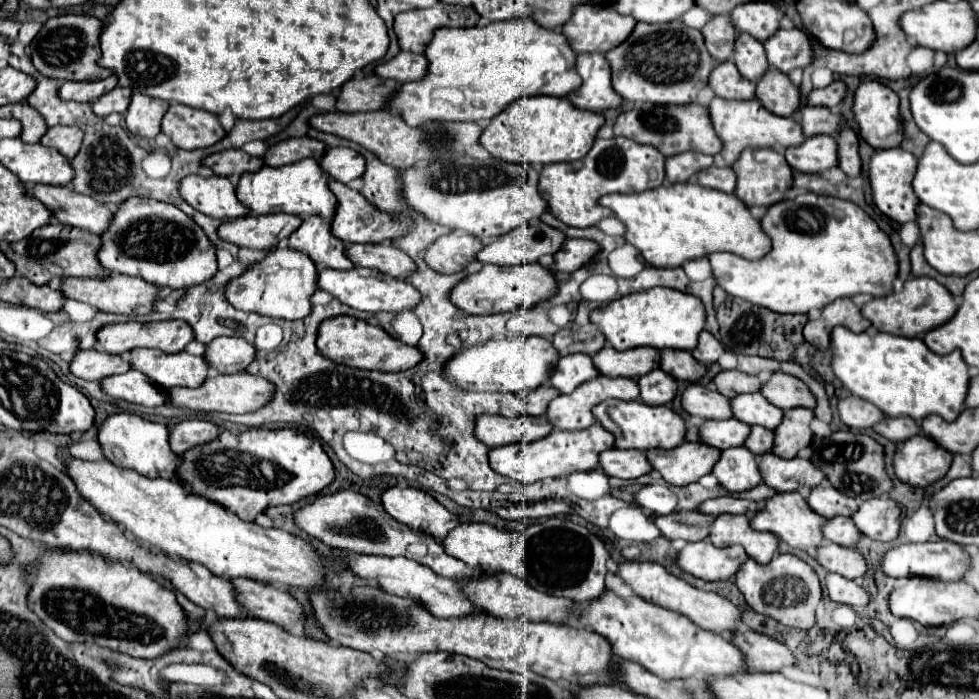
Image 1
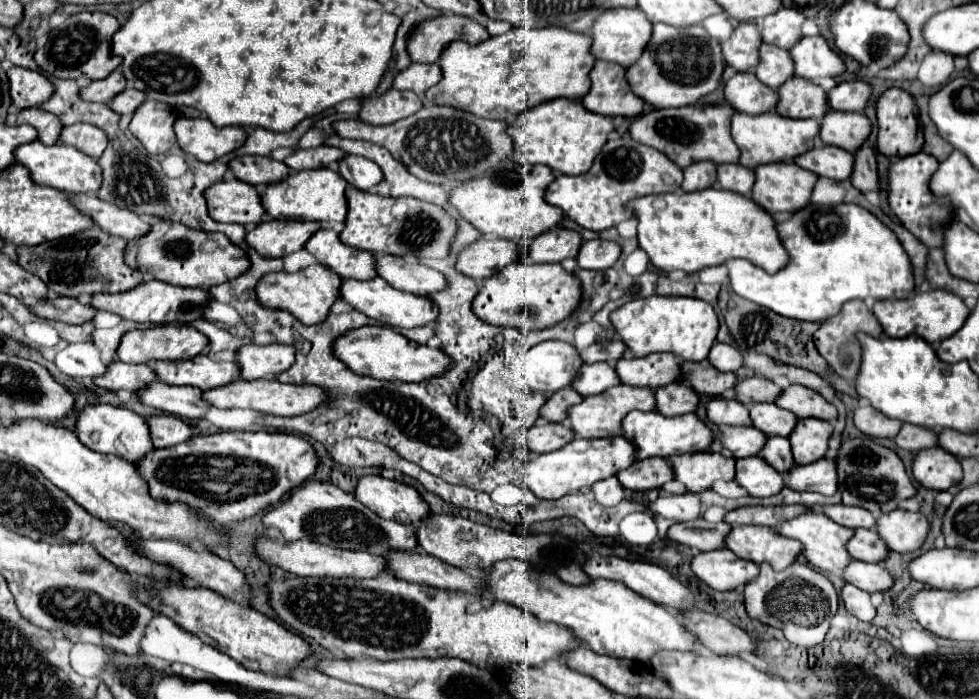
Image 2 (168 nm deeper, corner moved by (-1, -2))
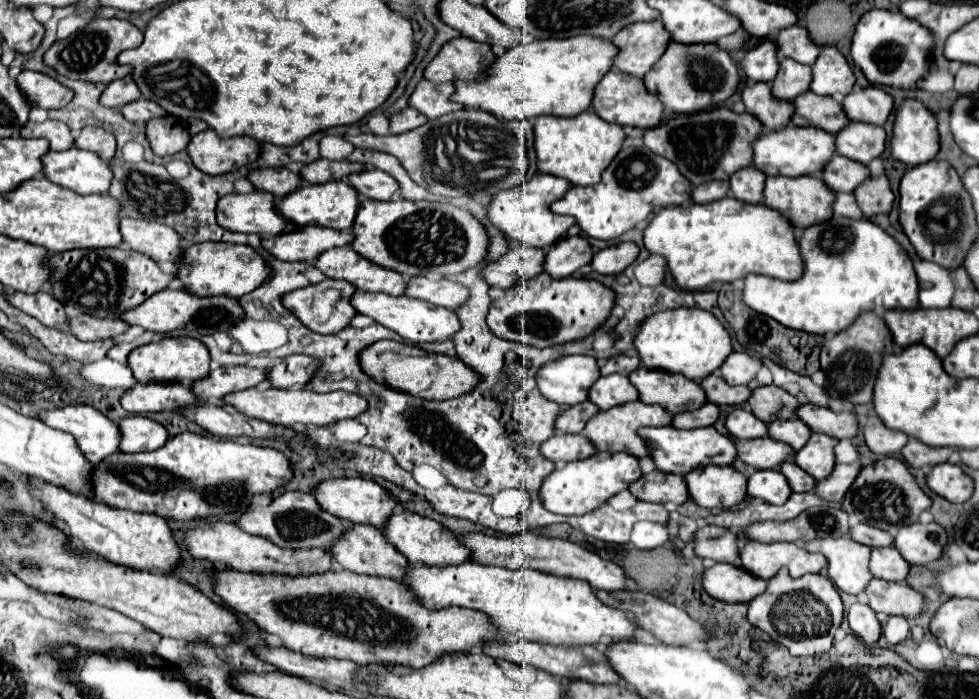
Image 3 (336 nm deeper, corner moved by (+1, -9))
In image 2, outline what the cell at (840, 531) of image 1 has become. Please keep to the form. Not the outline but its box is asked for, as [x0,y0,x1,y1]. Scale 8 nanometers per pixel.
[848,529,888,563]

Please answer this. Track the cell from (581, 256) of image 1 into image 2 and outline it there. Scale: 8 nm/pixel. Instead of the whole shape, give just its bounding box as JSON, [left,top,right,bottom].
[576,239,622,271]

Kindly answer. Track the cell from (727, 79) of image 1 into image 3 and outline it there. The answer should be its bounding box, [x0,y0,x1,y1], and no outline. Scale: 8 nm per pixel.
[742,82,790,130]

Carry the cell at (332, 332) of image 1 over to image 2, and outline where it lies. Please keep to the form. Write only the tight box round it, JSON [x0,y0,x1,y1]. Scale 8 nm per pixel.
[334,327,454,383]

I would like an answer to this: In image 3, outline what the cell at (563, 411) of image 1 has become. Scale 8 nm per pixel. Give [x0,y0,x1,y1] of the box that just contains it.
[584,400,670,458]

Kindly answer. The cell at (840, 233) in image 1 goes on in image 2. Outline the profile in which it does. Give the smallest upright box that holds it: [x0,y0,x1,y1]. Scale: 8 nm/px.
[726,205,914,323]

